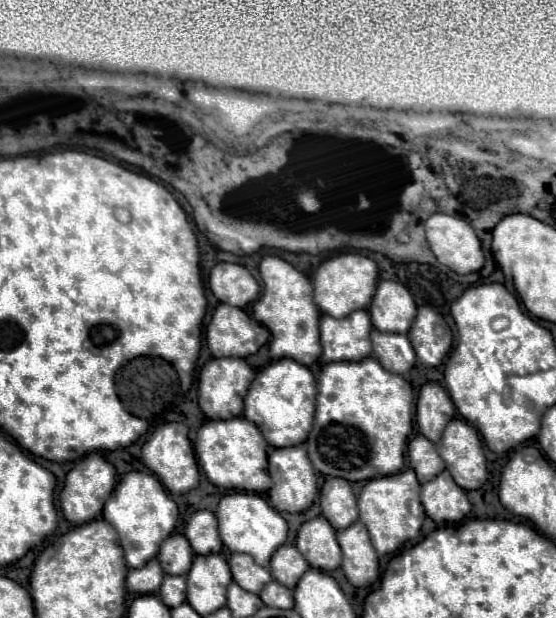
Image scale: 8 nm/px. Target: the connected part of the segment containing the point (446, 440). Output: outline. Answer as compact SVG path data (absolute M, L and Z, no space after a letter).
M454 418L438 442L438 454L446 462L446 470L464 490L478 490L488 480L486 458L476 430L462 418Z

